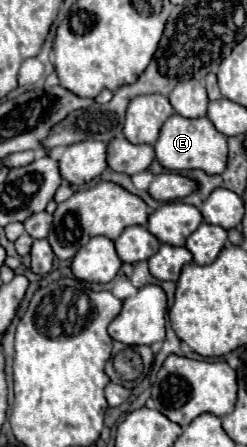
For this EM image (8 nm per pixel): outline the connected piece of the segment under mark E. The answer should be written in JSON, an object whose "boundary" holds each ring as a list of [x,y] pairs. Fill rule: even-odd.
{"boundary":[[[172,114],[160,132],[158,142],[154,144],[156,148],[156,160],[168,168],[168,170],[192,170],[192,168],[200,168],[204,172],[212,172],[212,174],[220,174],[224,172],[224,164],[228,158],[228,146],[226,146],[226,136],[220,134],[214,124],[204,116],[204,118],[182,118],[180,114]]]}

